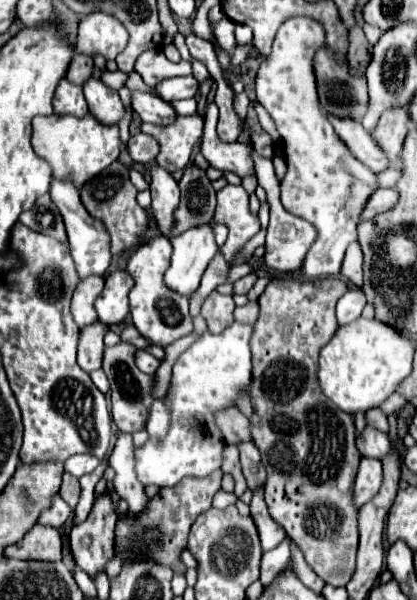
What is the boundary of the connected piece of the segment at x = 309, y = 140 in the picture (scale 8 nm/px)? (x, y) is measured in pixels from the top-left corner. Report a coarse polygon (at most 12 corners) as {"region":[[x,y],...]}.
{"region":[[279,27],[255,79],[283,139],[281,203],[319,237],[309,279],[339,275],[377,189],[319,107],[325,31]]}

